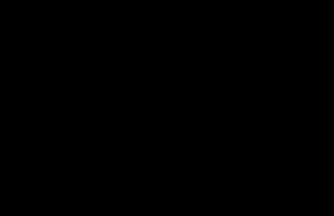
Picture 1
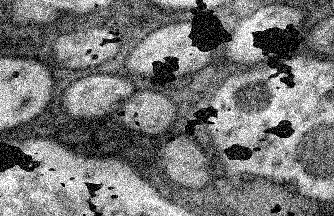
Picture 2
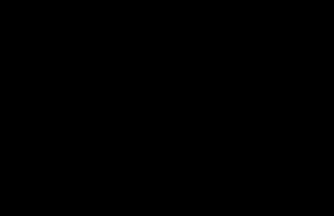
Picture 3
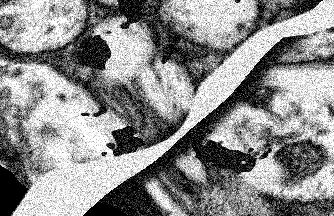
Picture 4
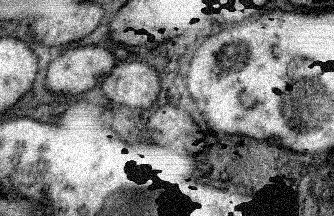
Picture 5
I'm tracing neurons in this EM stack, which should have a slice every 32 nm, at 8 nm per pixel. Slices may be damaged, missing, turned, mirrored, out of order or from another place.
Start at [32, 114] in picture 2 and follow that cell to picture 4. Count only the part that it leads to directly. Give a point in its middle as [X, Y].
[32, 27]

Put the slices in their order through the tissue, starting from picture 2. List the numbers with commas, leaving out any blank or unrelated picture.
2, 5, 4

